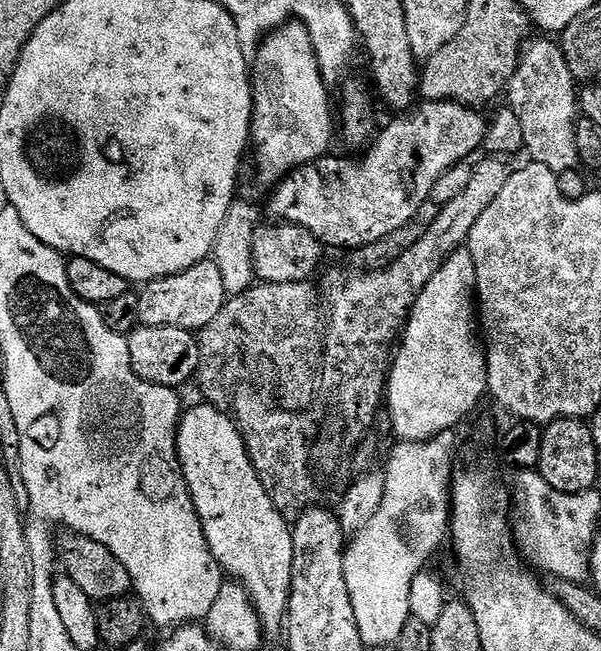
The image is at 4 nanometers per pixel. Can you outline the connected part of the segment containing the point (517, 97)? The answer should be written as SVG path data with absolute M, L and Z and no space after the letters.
M540 39L544 40L531 41L521 53L519 66L507 86L506 97L509 98L508 107L514 110L522 125L524 149L529 161L559 174L575 169L580 162L576 142L580 114L578 82L566 62L563 47L548 41L551 39Z

